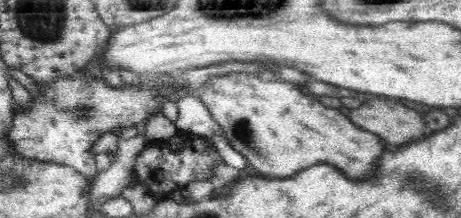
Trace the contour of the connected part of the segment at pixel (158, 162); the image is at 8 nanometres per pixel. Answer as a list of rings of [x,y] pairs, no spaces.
[[[193,133],[182,134],[180,149],[171,149],[167,141],[150,141],[149,145],[140,150],[136,157],[133,182],[145,185],[154,199],[177,196],[183,185],[193,181],[212,179],[211,171],[215,165],[223,163],[217,151],[211,145],[207,145],[206,137]]]

